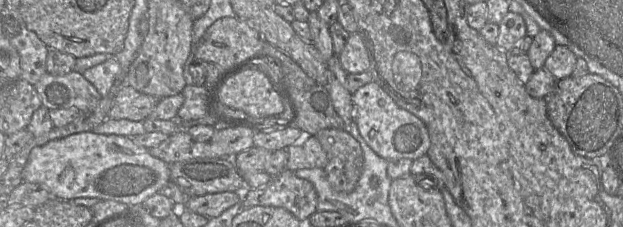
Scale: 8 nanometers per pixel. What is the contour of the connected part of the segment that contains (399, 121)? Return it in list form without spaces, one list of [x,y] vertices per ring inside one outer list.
[[[376,82],[360,87],[352,94],[352,119],[368,146],[387,161],[407,158],[415,160],[427,154],[430,137],[425,124],[414,114],[399,107]]]

